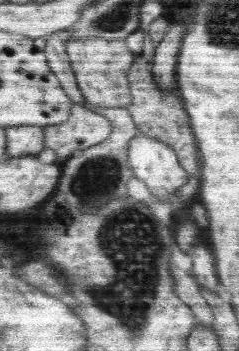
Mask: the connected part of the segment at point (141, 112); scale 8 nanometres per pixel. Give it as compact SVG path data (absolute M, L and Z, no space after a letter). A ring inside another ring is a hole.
M143 56L136 57L127 72L129 87L131 88L131 105L126 109L132 120L139 128L140 133L147 133L170 145L176 153L179 164L191 177L200 171L200 151L197 147L196 136L190 126L189 117L184 109L184 103L180 100L177 91L174 93L163 93L157 87L157 81L153 77L151 69L152 62L148 62Z

